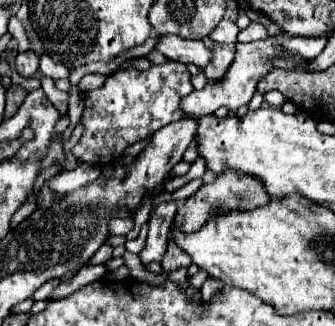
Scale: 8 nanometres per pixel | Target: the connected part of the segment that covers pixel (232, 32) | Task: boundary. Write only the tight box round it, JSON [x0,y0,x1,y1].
[211,19,239,43]

